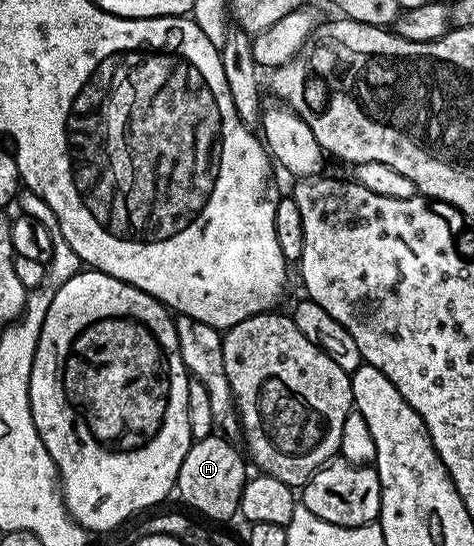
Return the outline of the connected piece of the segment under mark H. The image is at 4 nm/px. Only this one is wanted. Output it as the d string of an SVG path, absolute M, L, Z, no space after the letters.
M221 434L195 440L191 443L188 454L184 454L184 462L180 466L177 495L182 495L187 509L195 508L200 515L207 516L210 520L230 520L239 515L240 498L248 479L247 461L243 453L238 453L230 444L233 443Z

